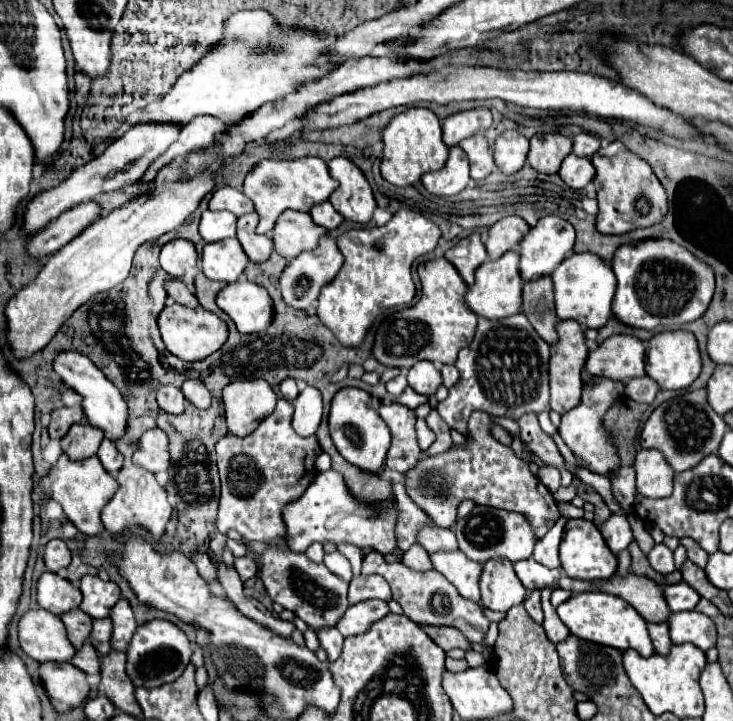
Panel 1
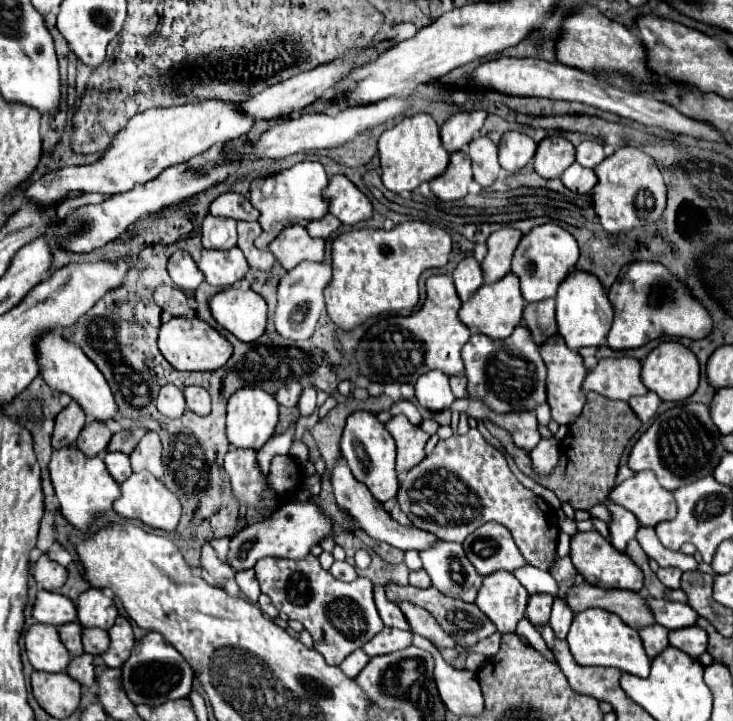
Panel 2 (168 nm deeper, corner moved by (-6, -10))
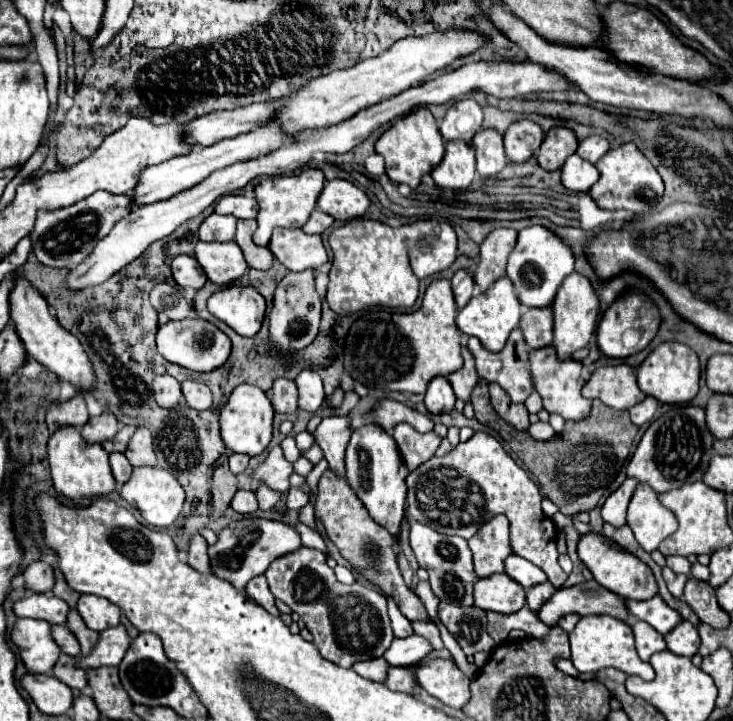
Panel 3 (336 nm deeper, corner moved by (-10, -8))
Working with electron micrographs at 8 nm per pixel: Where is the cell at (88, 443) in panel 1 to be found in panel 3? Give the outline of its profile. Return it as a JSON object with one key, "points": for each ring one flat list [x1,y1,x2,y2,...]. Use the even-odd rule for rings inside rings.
{"points":[[103,412,101,416,89,418,83,426,81,434,89,444,101,444,103,440,111,440,119,432,119,422,111,412]]}

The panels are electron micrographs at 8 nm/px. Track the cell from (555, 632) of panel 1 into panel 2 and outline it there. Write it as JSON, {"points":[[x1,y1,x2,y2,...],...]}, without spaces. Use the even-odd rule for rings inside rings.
{"points":[[555,598,553,602,553,610,551,610,551,628,555,632,555,636,559,640,565,640,567,638,567,632,569,632,569,626,571,626,571,620,573,620,573,612,571,608,567,606,565,598]]}

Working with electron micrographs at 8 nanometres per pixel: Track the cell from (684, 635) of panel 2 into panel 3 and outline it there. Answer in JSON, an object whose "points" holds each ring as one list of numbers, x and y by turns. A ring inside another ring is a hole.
{"points":[[679,622,669,634,665,634,667,650,691,658,699,650,699,632,691,622]]}

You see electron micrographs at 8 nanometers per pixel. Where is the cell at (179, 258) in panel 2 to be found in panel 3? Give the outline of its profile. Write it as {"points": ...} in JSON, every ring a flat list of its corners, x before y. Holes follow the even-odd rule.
{"points":[[177,256,171,264,171,270,173,270,173,280,181,288,199,290,207,282,203,268,199,268,199,262,193,256]]}

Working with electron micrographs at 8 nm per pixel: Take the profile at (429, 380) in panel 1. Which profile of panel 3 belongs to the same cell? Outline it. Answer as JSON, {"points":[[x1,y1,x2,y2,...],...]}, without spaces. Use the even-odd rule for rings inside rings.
{"points":[[435,376,435,380,431,380,425,394,425,406,431,414,443,414,453,410,455,394,451,392,451,384,445,376]]}

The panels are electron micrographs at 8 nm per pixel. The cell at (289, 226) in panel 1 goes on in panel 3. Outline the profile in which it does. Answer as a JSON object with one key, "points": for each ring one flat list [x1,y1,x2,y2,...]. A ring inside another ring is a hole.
{"points":[[275,228,269,250,291,272,303,272,307,268,319,268,327,262,327,252,321,236,309,236,301,230]]}

